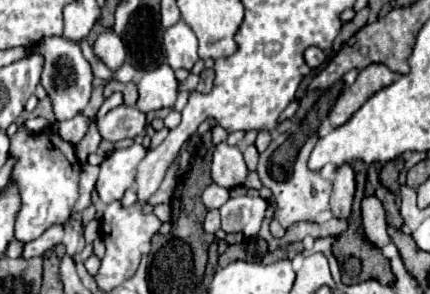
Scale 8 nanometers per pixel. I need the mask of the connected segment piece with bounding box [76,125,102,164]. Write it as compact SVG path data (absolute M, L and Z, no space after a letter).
M90 125L86 137L84 137L84 139L82 139L76 146L76 156L81 164L85 164L87 157L91 153L96 152L101 141L102 137L98 131L96 131L96 127Z

